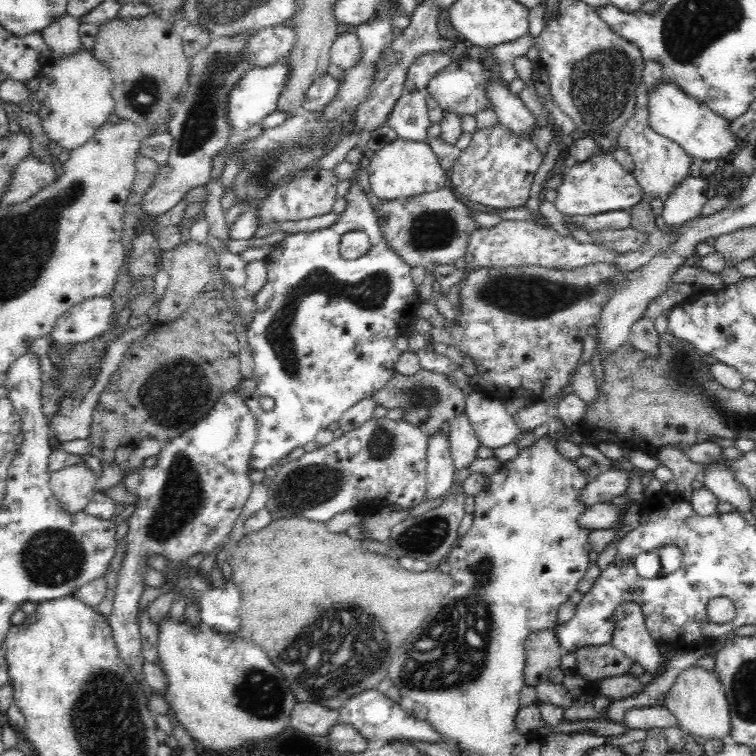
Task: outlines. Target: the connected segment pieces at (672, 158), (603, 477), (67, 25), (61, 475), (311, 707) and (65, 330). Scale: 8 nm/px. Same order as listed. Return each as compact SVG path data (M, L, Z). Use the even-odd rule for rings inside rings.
M640 109L620 129L616 147L631 154L635 163L634 178L641 190L644 199L666 202L670 194L686 180L692 172L696 159L684 151L678 144L654 132L647 123L648 112Z
M607 469L595 479L590 479L588 487L582 492L580 500L585 505L607 503L623 496L629 490L631 474L625 470Z
M65 13L62 16L54 17L54 20L39 30L54 58L80 50L82 45L78 37L79 26L79 19Z
M85 463L71 464L50 474L49 488L66 512L75 513L84 511L98 491L98 478Z
M313 702L296 703L289 716L289 724L306 735L325 735L339 720L339 711Z
M97 296L75 304L58 318L49 340L52 344L80 344L104 336L112 318L112 296Z

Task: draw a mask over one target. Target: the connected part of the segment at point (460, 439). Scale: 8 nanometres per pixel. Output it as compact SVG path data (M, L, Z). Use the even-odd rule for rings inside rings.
M460 412L458 416L454 416L449 424L450 451L452 451L452 459L454 459L456 469L460 470L466 468L465 466L476 459L475 452L481 444L476 438L469 417L465 415L465 412Z

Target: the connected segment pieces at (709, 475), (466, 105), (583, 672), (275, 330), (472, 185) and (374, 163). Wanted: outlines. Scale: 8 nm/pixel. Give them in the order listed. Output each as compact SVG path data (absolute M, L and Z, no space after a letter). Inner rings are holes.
M710 466L703 468L706 479L706 489L720 502L728 502L734 511L740 514L752 513L754 504L748 490L732 477L725 466Z
M479 60L457 61L448 63L430 82L428 82L427 92L430 92L434 100L440 104L442 110L456 112L462 116L475 114L481 108L489 107L489 100L485 96L485 82L490 74L484 69Z
M612 642L599 647L582 647L574 655L578 659L578 674L593 684L606 677L625 675L634 663Z
M355 180L346 198L349 200L349 205L345 211L340 214L336 224L332 224L330 228L322 228L322 230L316 230L314 232L296 232L291 234L285 241L274 246L274 250L264 260L266 282L255 296L257 310L249 329L246 331L248 351L250 351L250 356L252 356L253 364L255 365L254 380L258 385L251 396L247 398L247 406L254 414L255 419L258 420L258 440L256 440L253 454L250 456L250 467L253 468L253 471L271 472L272 467L274 465L276 466L280 458L292 452L294 448L298 448L299 446L303 447L307 442L310 442L310 440L314 440L314 436L316 436L320 430L327 429L328 426L334 424L334 422L339 422L346 413L346 410L352 408L352 406L360 402L360 400L372 397L374 392L382 390L382 387L384 387L388 381L393 380L393 377L397 374L398 359L400 359L403 353L396 347L396 338L408 329L415 311L419 308L419 303L416 302L415 299L415 288L412 279L408 277L408 268L406 267L405 260L388 245L388 241L386 241L386 237L384 237L384 231L380 229L380 223L378 223L376 213L372 211L370 203L366 200L366 195L362 193L362 190L358 187ZM352 231L362 231L369 235L370 248L368 252L356 260L342 258L339 251L341 236L346 234L346 232ZM265 396L274 401L274 408L272 408L270 412L264 412L262 406L260 406L260 400Z
M500 121L476 128L466 150L459 152L450 168L450 186L466 200L490 208L504 210L521 207L528 202L534 174L542 164L543 154L534 143L517 139Z
M396 138L374 153L367 170L371 189L380 200L410 198L446 186L446 169L442 167L438 154L427 142L412 142Z

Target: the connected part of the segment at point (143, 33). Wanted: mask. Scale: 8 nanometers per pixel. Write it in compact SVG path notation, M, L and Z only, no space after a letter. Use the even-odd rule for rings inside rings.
M151 13L140 18L110 18L99 27L91 49L94 57L104 65L110 65L113 76L113 90L115 108L113 114L118 118L128 119L145 130L165 132L167 120L172 114L169 110L172 99L178 91L182 91L189 76L190 61L185 56L181 36L176 31L172 21L165 21Z

